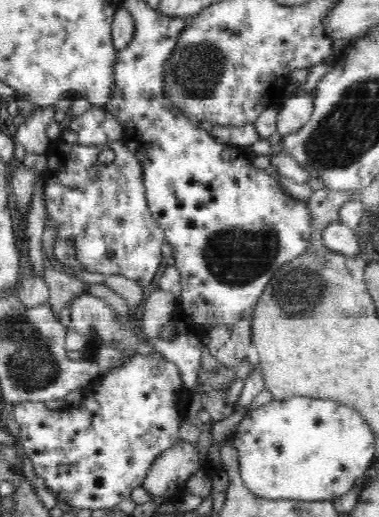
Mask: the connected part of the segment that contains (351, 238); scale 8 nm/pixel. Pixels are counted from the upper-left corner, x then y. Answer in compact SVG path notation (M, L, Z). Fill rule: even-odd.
M341 221L328 223L325 226L322 248L348 257L358 257L362 254L355 230Z

